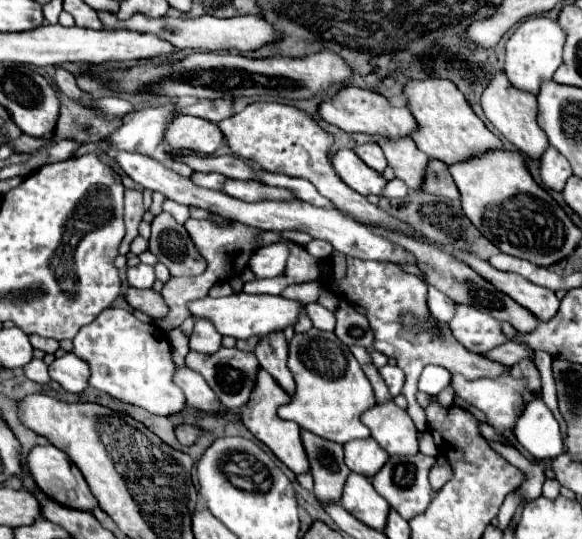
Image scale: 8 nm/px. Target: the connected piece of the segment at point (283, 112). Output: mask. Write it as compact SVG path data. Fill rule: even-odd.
M259 101L259 103L247 105L241 113L219 121L219 129L221 129L229 149L237 157L251 159L253 163L261 165L263 171L269 171L269 173L283 173L289 177L301 177L301 179L311 181L317 187L317 191L321 195L329 197L339 211L355 217L357 221L367 223L367 225L399 229L405 233L415 233L405 223L389 217L377 205L371 205L359 193L353 193L353 189L349 189L337 177L337 173L333 173L333 167L329 165L329 147L333 141L329 141L329 133L325 133L323 129L317 129L315 121L309 121L307 113L303 113L291 105Z

